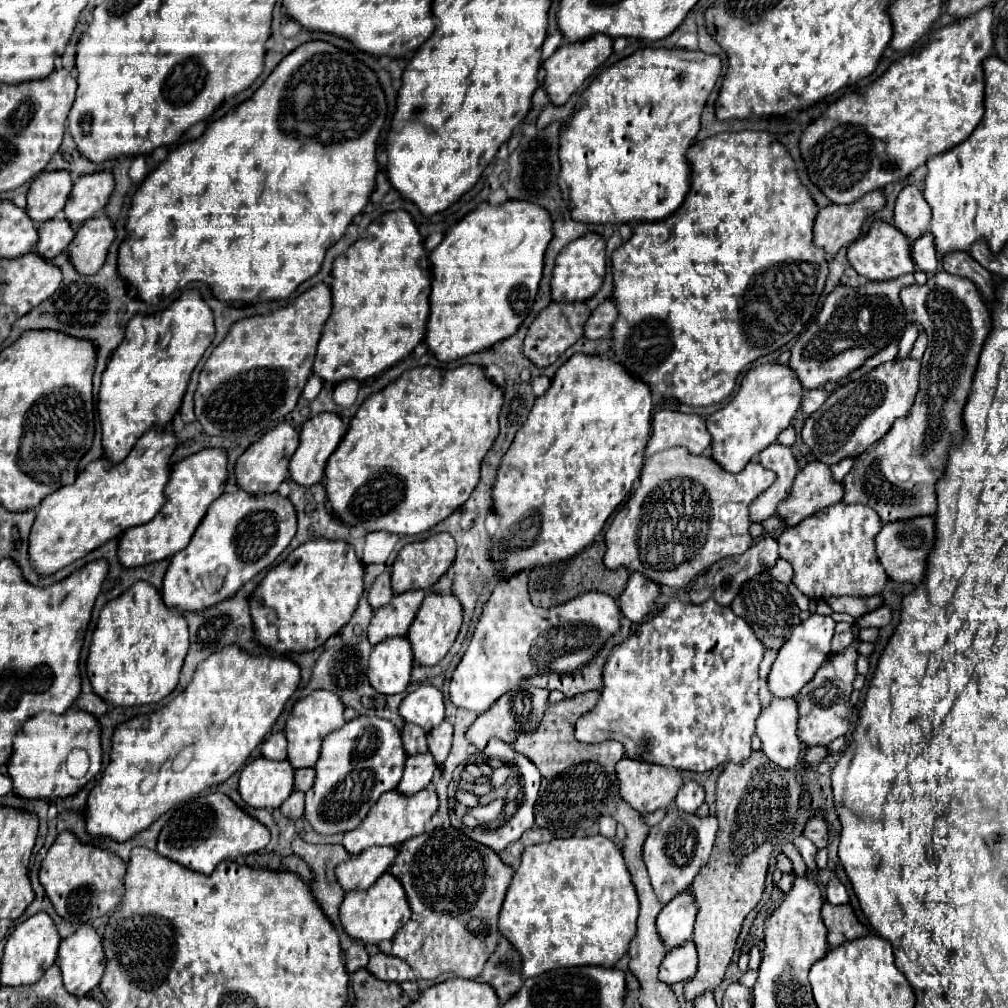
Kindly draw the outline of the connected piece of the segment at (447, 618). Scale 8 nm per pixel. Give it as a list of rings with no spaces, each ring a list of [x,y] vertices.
[[[427,592],[425,600],[417,612],[417,618],[407,632],[407,638],[413,646],[415,662],[419,662],[423,666],[435,666],[437,662],[441,662],[443,656],[453,646],[453,642],[461,630],[461,624],[463,624],[463,606],[461,606],[461,600],[457,600],[457,596],[453,596],[451,592],[449,594]]]

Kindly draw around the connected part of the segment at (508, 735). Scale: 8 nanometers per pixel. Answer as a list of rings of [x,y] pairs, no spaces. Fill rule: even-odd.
[[[521,686],[521,688],[509,690],[487,712],[477,716],[477,720],[469,726],[469,730],[465,734],[467,740],[471,744],[475,744],[479,750],[483,750],[491,738],[497,738],[497,740],[511,744],[523,732],[535,732],[541,718],[543,718],[545,708],[547,708],[547,696],[549,696],[549,690],[537,688],[537,686]]]

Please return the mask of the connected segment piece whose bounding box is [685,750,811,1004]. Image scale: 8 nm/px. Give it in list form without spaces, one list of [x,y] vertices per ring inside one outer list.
[[[753,750],[747,764],[735,764],[735,762],[723,764],[723,772],[717,780],[715,816],[719,820],[719,830],[717,830],[715,846],[709,856],[709,862],[699,870],[699,874],[693,880],[693,892],[699,906],[695,934],[693,934],[693,942],[699,948],[699,970],[693,976],[693,980],[685,984],[685,998],[689,1004],[693,1004],[693,1000],[701,996],[705,990],[715,990],[721,984],[725,970],[733,958],[741,924],[745,916],[759,904],[765,892],[765,878],[767,878],[769,860],[773,856],[773,848],[777,846],[779,836],[783,834],[787,836],[795,826],[795,814],[799,810],[799,796],[803,790],[803,776],[809,772],[811,772],[809,766],[801,768],[799,772],[777,768],[777,764],[769,762],[769,758],[761,750]]]

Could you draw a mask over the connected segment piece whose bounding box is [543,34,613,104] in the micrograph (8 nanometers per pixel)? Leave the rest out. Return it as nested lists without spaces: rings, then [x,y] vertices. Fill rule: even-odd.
[[[597,34],[583,42],[565,42],[559,50],[543,62],[545,68],[545,90],[553,104],[565,104],[581,86],[583,82],[611,56],[613,52],[613,38],[605,34]]]

